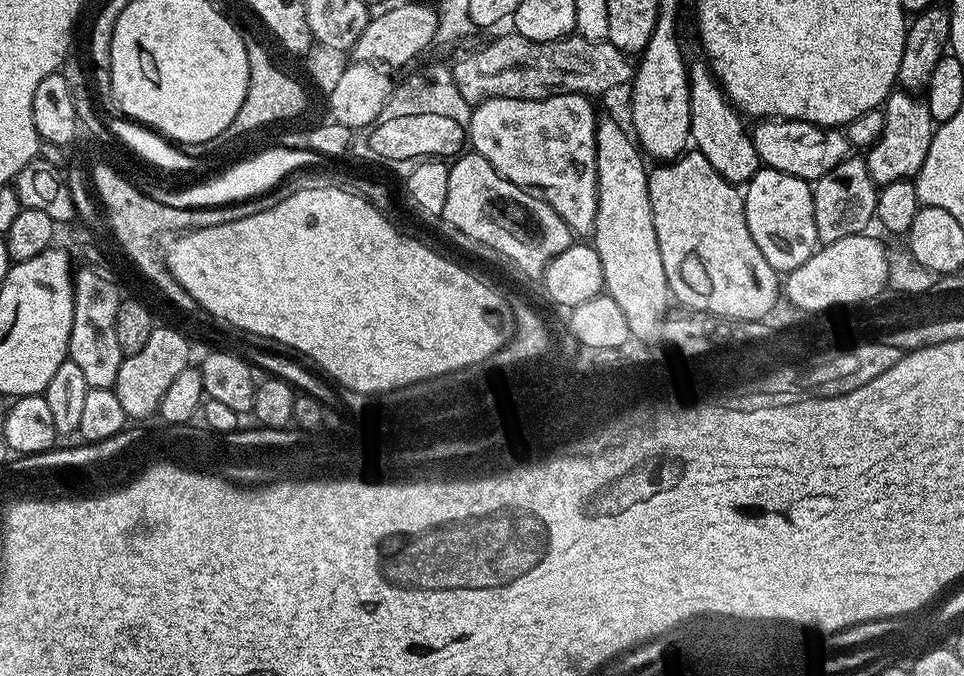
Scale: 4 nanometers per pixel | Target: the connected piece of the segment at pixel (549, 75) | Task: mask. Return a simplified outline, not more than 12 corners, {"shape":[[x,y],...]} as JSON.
{"shape":[[514,30],[451,65],[470,106],[631,85],[629,53]]}

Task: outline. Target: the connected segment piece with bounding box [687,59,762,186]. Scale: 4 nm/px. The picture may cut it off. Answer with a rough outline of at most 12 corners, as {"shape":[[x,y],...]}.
{"shape":[[703,59],[687,65],[691,143],[726,182],[762,167]]}

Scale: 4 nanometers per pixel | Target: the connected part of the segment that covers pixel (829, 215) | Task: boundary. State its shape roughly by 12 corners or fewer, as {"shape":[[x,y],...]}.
{"shape":[[860,154],[812,184],[821,245],[869,231],[878,186]]}

